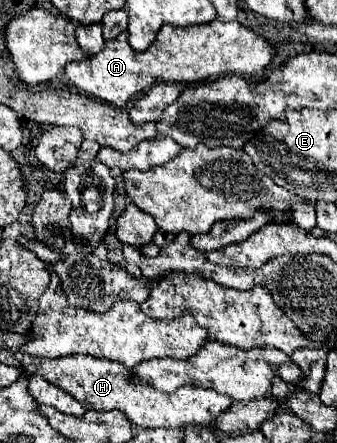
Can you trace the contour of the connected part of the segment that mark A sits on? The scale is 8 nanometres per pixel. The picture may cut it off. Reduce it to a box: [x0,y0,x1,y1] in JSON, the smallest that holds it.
[67,18,275,106]

